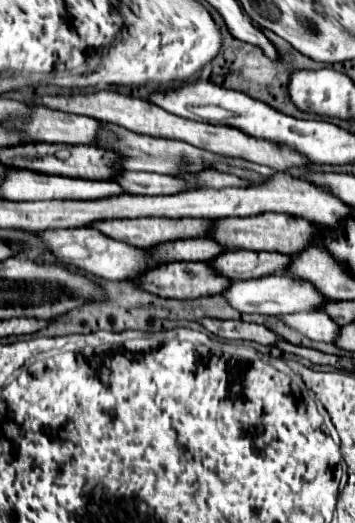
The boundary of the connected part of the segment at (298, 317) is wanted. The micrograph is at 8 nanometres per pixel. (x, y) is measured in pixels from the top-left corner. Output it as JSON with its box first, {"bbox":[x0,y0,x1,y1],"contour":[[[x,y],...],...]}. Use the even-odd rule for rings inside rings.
{"bbox":[278,312,336,342],"contour":[[[294,312],[278,318],[288,328],[316,342],[332,342],[332,336],[336,336],[336,324],[328,316],[324,316],[324,312]]]}

